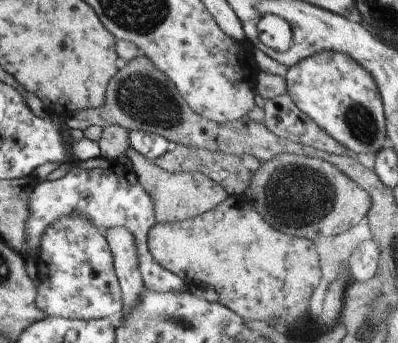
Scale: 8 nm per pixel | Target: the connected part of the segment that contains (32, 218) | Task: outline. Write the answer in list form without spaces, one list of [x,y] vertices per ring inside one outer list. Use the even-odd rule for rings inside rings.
[[[102,158],[72,162],[68,173],[53,181],[37,182],[28,197],[28,217],[24,223],[24,251],[34,256],[40,247],[40,237],[44,229],[66,215],[80,213],[96,229],[105,231],[110,227],[126,227],[134,237],[134,247],[138,251],[138,271],[143,281],[144,290],[182,291],[185,283],[174,273],[162,269],[147,251],[147,237],[150,227],[154,225],[154,210],[150,195],[142,189],[132,170],[120,167],[119,163]]]

